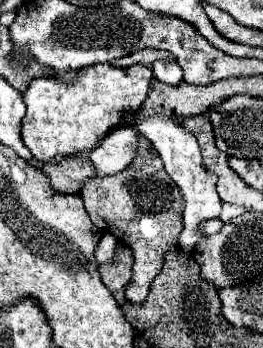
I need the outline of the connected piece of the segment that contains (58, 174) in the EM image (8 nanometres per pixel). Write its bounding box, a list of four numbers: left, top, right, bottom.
[35,157,97,195]

